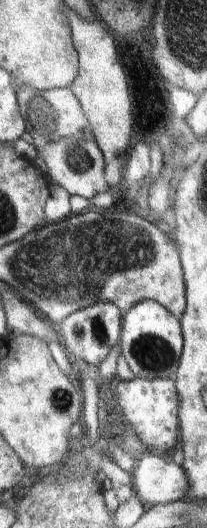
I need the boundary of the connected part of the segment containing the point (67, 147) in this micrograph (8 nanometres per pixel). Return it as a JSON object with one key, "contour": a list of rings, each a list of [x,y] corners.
{"contour":[[[66,137],[62,141],[42,147],[39,153],[39,157],[47,164],[48,176],[53,178],[53,183],[65,188],[71,196],[82,196],[90,200],[96,193],[110,191],[111,186],[104,178],[106,161],[100,147],[94,141],[80,141],[78,137]]]}

